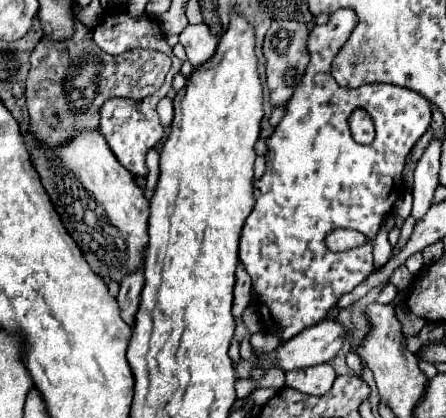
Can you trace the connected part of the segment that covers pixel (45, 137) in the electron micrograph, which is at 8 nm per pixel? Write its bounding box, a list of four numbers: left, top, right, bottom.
[26,19,170,145]

